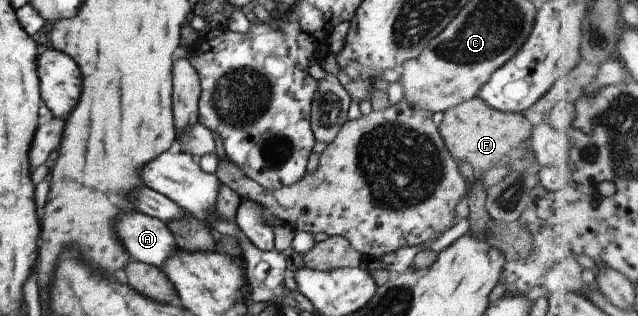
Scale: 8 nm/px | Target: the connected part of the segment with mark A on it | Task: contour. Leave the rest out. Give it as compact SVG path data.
M138 212L124 214L114 228L122 246L134 260L158 269L174 250L174 235L170 234L165 223L152 216Z

